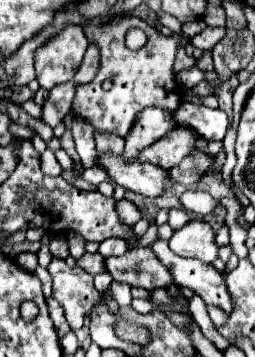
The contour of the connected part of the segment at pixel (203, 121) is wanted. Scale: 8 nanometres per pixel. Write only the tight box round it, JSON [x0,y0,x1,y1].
[172,102,228,140]

